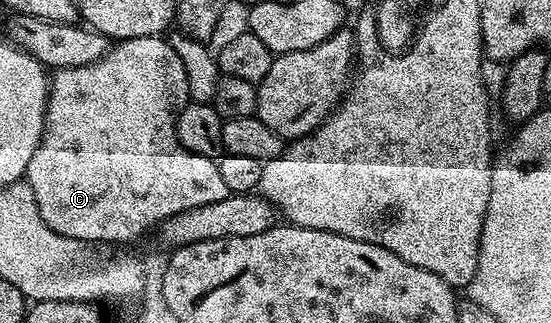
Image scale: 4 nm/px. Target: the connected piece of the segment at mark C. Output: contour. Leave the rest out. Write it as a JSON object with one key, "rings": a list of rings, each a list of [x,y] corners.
{"rings":[[[158,35],[149,37],[133,37],[118,40],[108,46],[107,51],[91,65],[77,69],[56,70],[49,79],[47,92],[47,112],[43,136],[33,153],[33,161],[29,161],[29,169],[25,176],[26,183],[33,189],[33,197],[37,197],[37,205],[41,209],[41,221],[53,229],[53,233],[61,233],[65,237],[79,239],[83,243],[100,245],[99,243],[131,243],[139,239],[147,230],[158,228],[166,219],[177,213],[185,213],[189,209],[197,209],[197,205],[213,205],[213,201],[221,201],[229,192],[225,189],[225,181],[217,173],[213,173],[212,160],[189,153],[181,145],[177,137],[177,117],[189,102],[189,81],[185,81],[185,65],[181,65],[181,57],[173,50],[166,38]]]}

